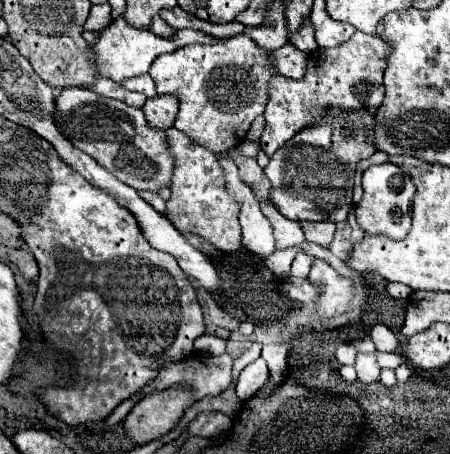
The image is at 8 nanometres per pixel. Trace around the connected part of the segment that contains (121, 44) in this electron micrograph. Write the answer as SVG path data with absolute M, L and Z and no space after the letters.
M117 18L109 28L105 28L99 38L89 44L89 50L93 52L93 58L95 58L95 66L97 66L97 72L105 78L111 78L115 82L121 82L123 78L131 78L131 76L141 76L149 70L151 62L159 56L159 54L165 54L165 52L171 52L171 50L177 50L181 46L187 46L187 44L195 44L195 42L219 42L215 40L213 36L209 34L201 34L197 30L177 30L175 38L173 40L165 40L165 38L159 38L147 30L137 30L133 26L129 26L127 22L123 22L123 18Z

